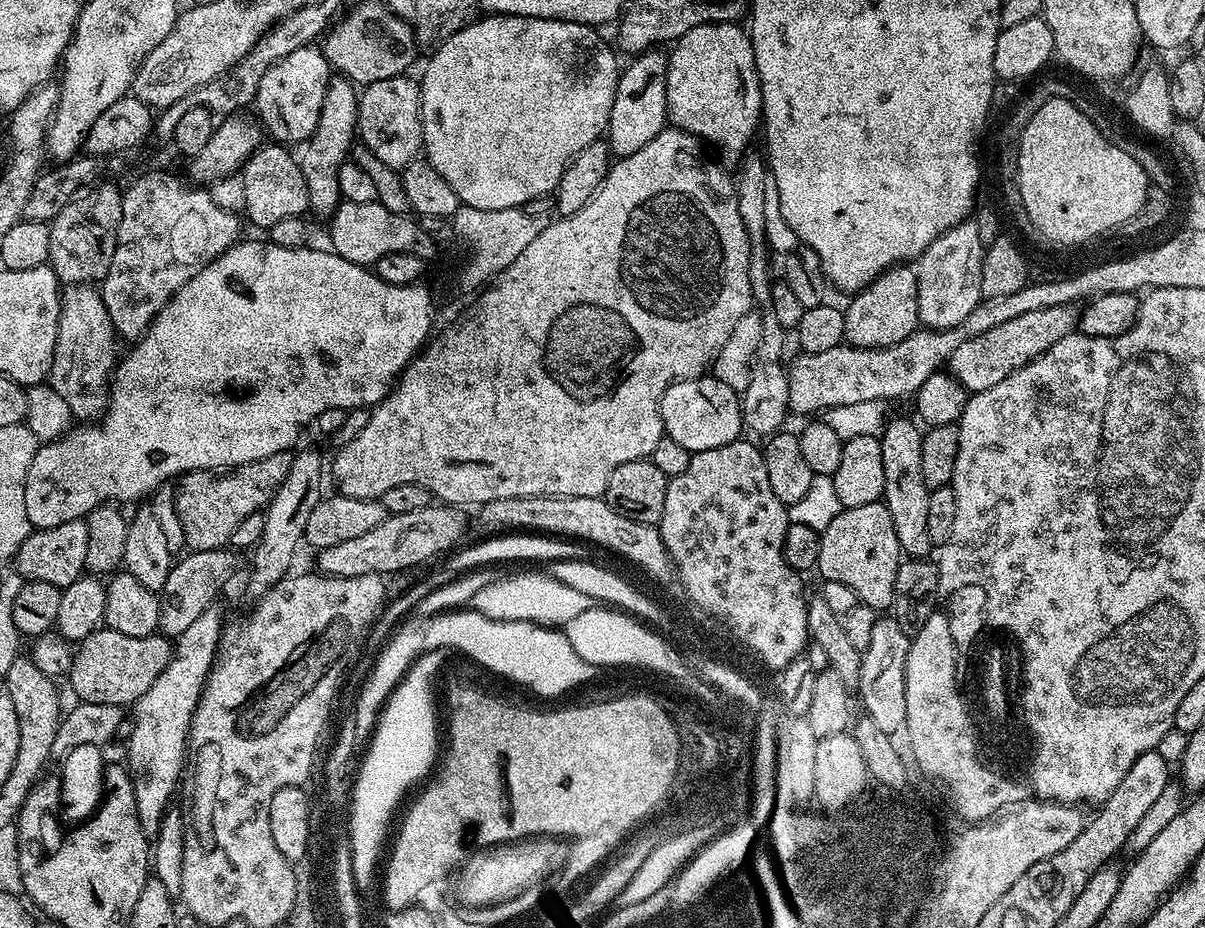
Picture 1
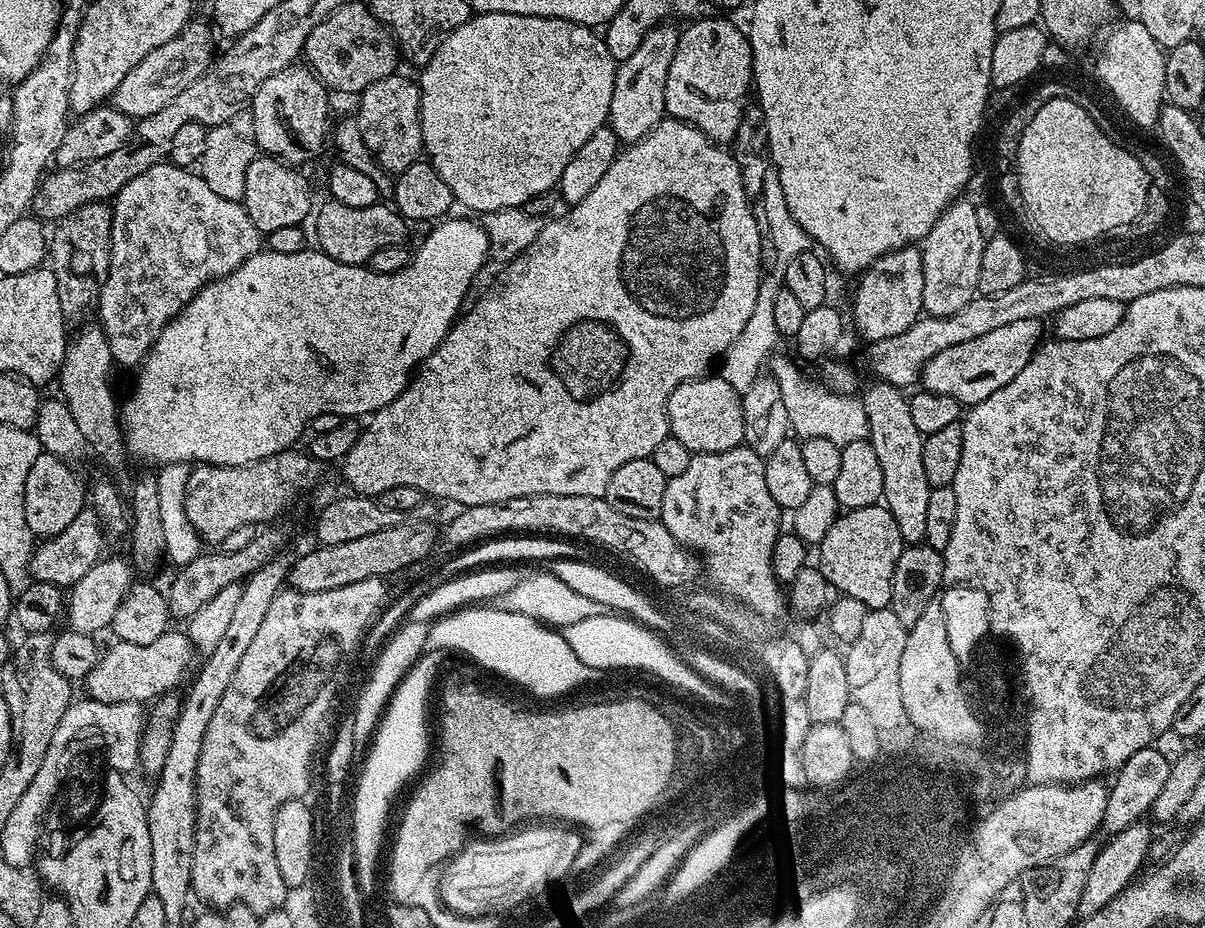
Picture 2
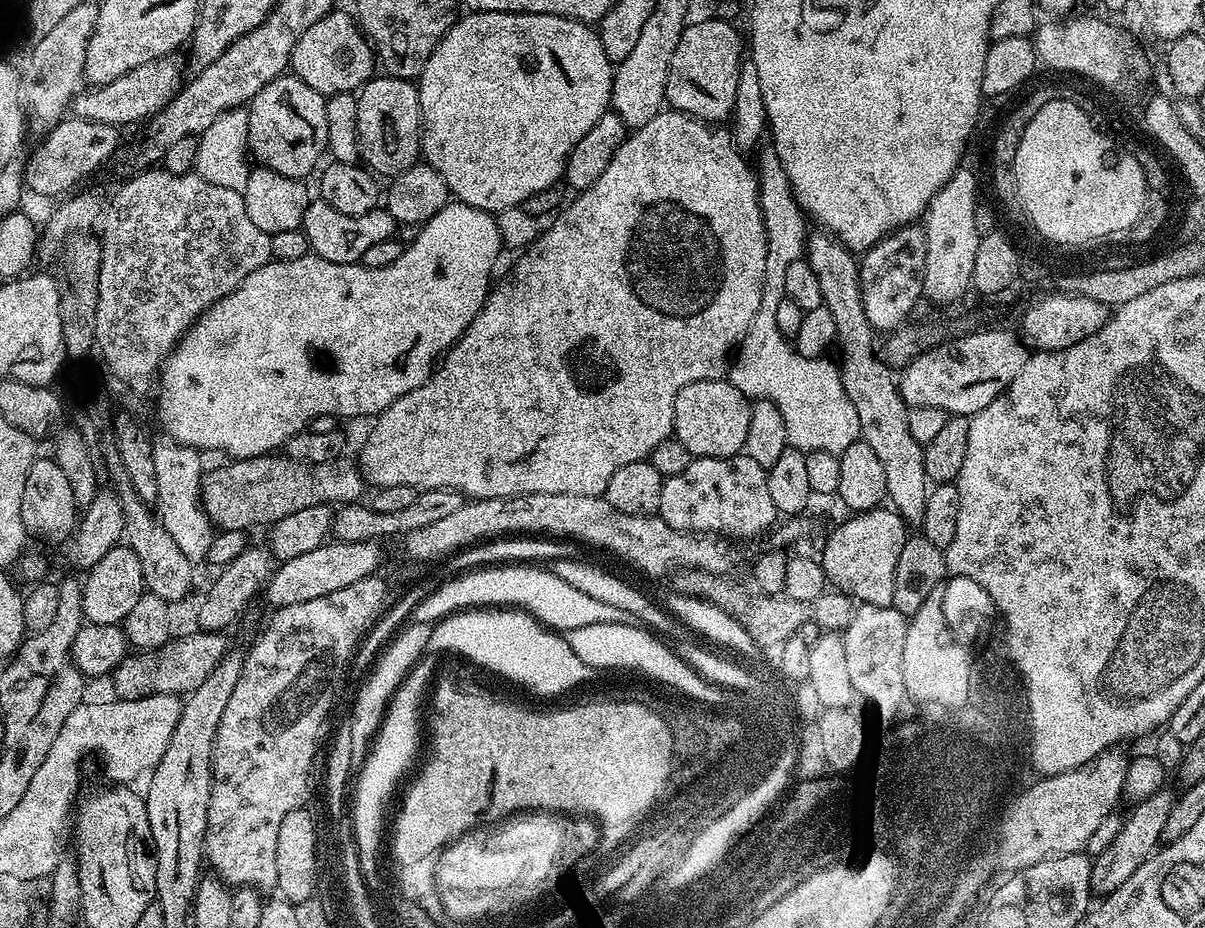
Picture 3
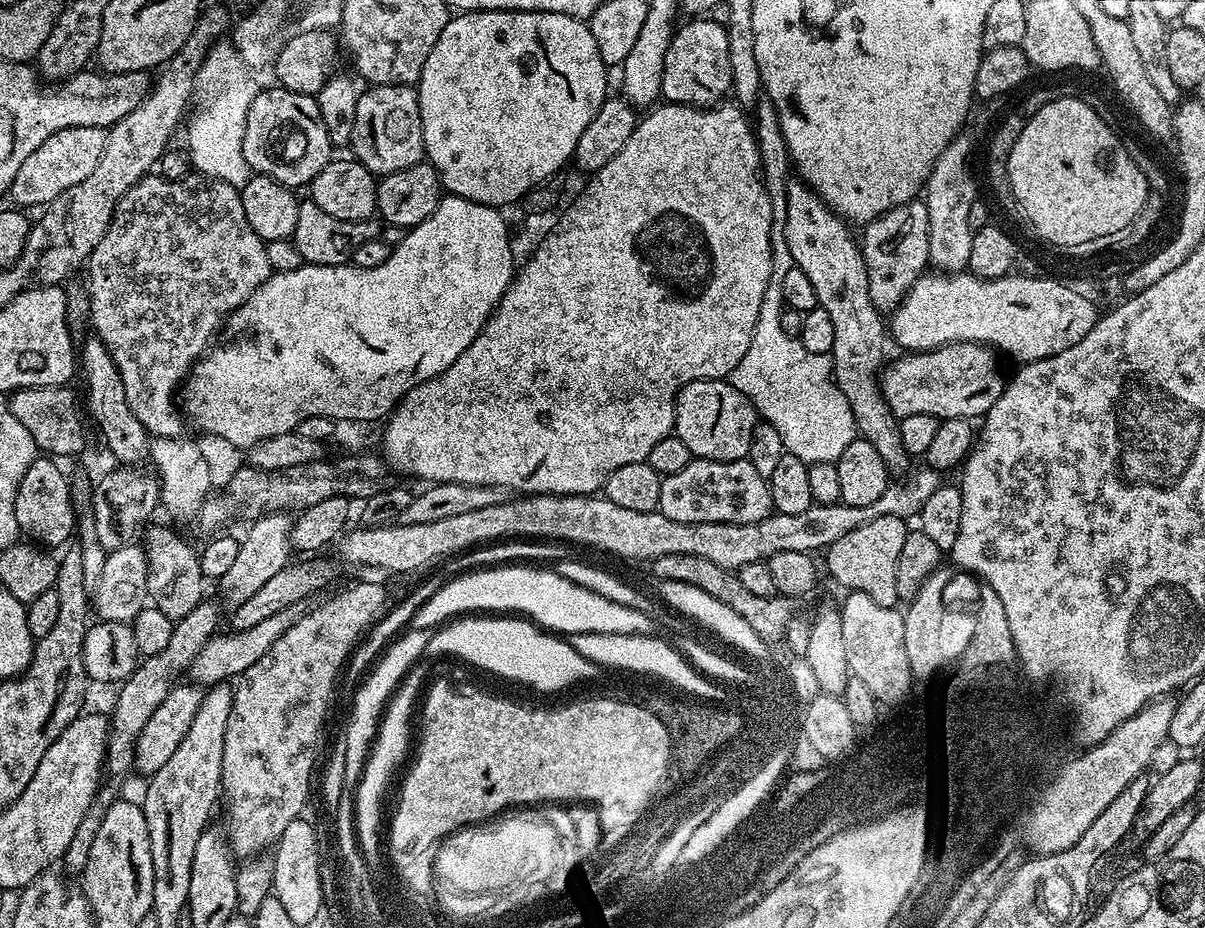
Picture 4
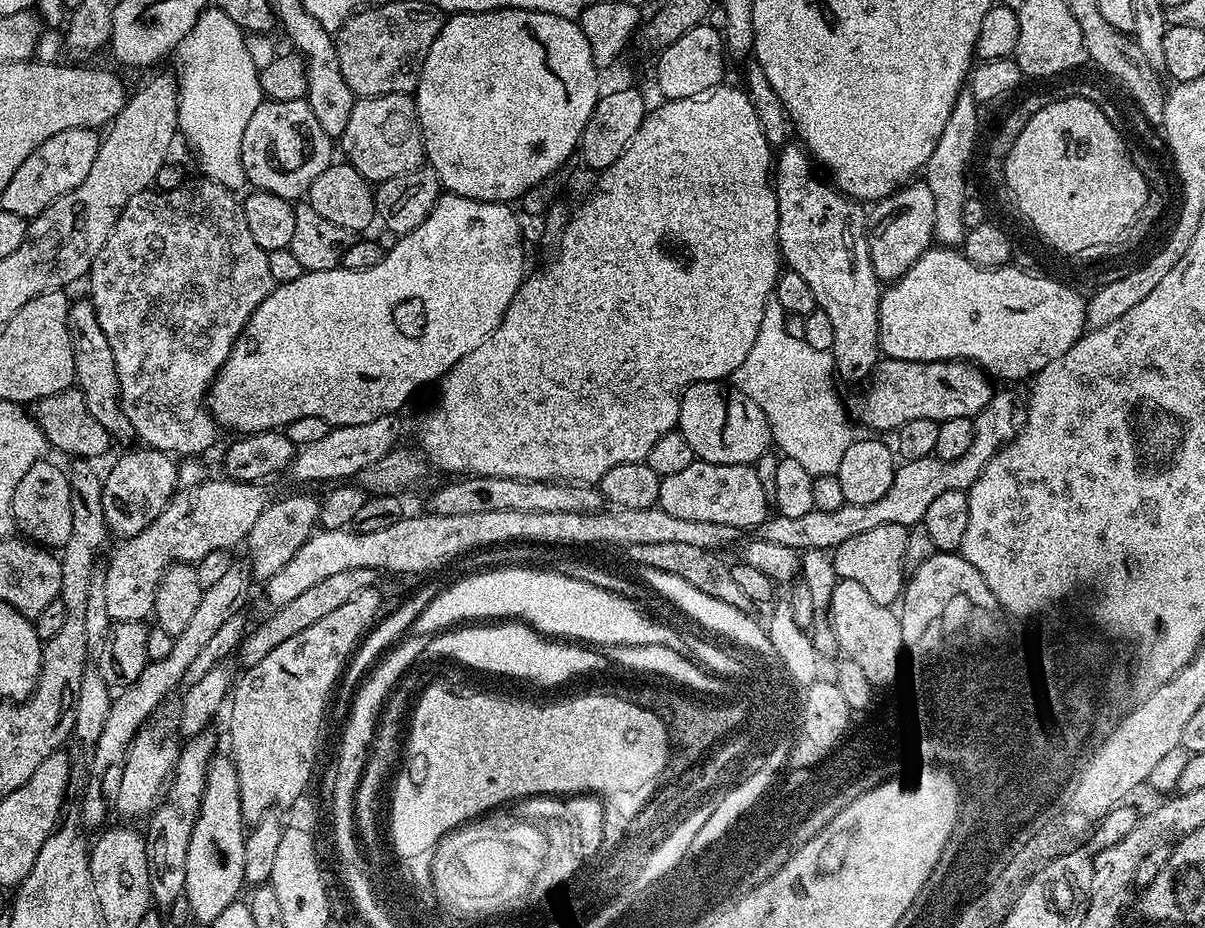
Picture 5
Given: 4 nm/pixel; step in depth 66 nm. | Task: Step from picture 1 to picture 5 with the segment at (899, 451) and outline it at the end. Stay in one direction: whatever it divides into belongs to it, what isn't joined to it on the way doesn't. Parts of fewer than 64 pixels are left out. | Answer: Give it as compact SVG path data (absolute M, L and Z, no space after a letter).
M788 142L783 145L775 153L774 156L774 187L776 189L776 201L778 202L778 242L780 243L780 255L783 263L787 265L791 271L797 274L808 283L810 290L816 299L816 306L819 311L826 314L826 318L830 318L830 322L834 325L834 346L832 347L832 360L836 363L835 375L840 376L844 380L861 380L867 381L871 377L872 371L875 370L877 364L882 359L880 351L880 298L882 295L881 281L876 279L874 274L874 266L870 262L870 250L868 249L868 232L866 224L864 228L864 212L859 203L850 196L845 196L839 188L833 186L827 179L819 180L816 177L817 169L814 167L813 161L810 159L809 153L803 144L799 142Z

